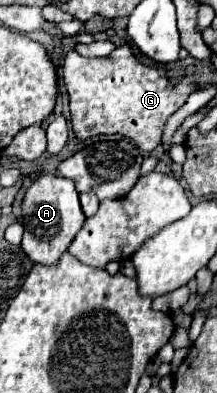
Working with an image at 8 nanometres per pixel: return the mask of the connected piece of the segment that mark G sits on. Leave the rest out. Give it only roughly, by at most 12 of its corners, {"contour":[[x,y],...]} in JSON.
{"contour":[[129,44],[65,54],[73,134],[121,134],[143,152],[195,92]]}

